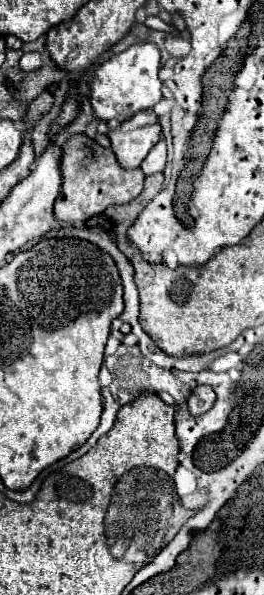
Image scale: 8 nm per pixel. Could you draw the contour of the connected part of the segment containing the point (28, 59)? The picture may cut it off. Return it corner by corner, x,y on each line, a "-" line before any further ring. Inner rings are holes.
32,51
32,53
24,53
22,59
20,59
20,67
22,67
22,71
34,71
34,69
38,69
40,65
42,65
42,55
36,53
36,51

